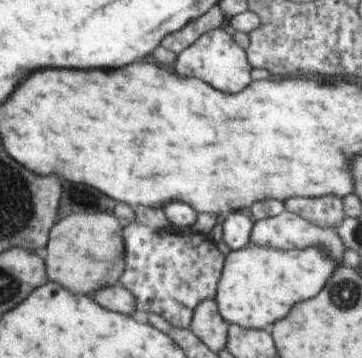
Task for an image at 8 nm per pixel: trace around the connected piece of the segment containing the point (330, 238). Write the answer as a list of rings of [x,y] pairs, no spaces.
[[[285,210],[280,215],[264,220],[257,220],[250,231],[249,246],[273,248],[276,250],[305,249],[305,247],[320,245],[326,254],[342,263],[343,253],[346,248],[340,240],[337,228],[320,228],[306,222],[304,217],[292,214]]]

